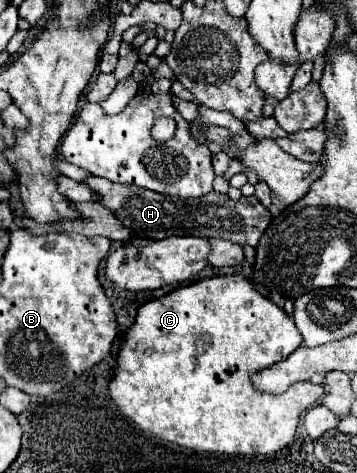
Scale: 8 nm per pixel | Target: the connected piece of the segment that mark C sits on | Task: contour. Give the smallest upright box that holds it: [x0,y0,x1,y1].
[109,275,323,455]

